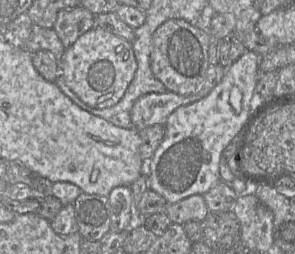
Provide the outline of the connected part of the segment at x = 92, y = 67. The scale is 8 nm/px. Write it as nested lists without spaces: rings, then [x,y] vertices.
[[[93,27],[82,34],[65,50],[60,61],[60,75],[66,85],[84,103],[98,109],[112,107],[122,99],[136,70],[132,44],[101,27]]]

